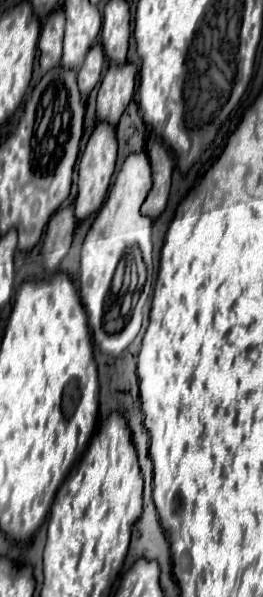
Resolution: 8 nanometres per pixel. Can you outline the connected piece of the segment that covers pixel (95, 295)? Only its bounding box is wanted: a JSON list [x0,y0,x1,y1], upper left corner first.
[78,153,152,355]

